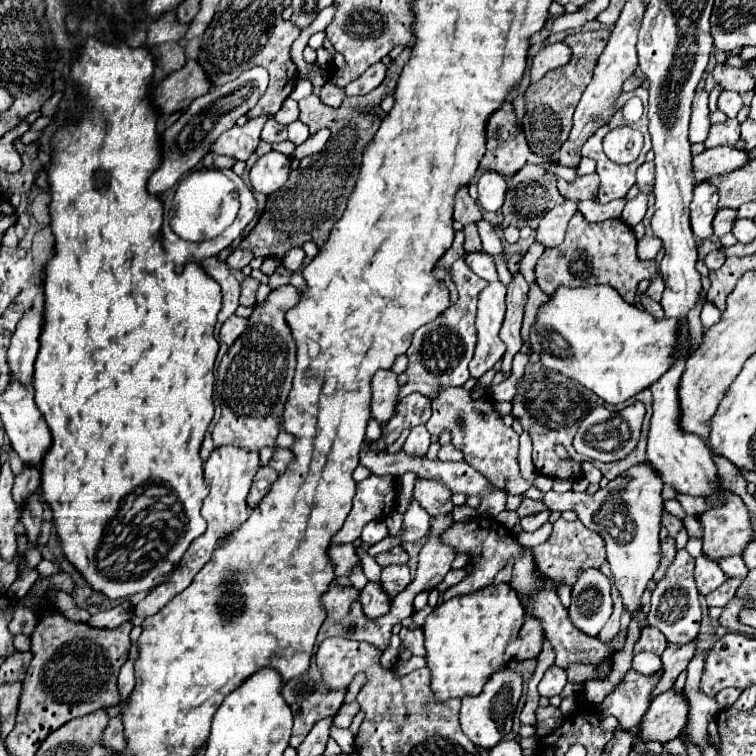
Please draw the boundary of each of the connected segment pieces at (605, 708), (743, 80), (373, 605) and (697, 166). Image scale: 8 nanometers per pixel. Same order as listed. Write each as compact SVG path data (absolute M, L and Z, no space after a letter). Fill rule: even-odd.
M629 670L623 682L599 704L601 716L615 716L619 720L619 728L627 732L635 732L639 726L643 712L649 708L649 692L655 688L657 680L661 678L661 670L653 676L637 674Z
M717 64L713 70L715 82L721 84L725 90L735 90L739 94L747 90L755 90L755 80L745 68L733 68L729 64Z
M369 582L365 586L365 590L359 594L359 602L363 606L363 614L371 620L381 618L389 612L389 596L375 582Z
M713 148L713 150L705 150L699 156L693 156L693 174L695 174L695 182L703 182L711 176L719 176L719 174L727 174L731 170L741 168L741 164L745 164L747 154L745 152L737 152L735 148Z

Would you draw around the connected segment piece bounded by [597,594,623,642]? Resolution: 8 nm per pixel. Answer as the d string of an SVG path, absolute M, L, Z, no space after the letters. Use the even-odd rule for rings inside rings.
M613 594L613 614L611 614L611 618L607 620L607 624L603 626L603 630L599 632L599 640L601 642L607 642L607 640L611 640L617 632L619 632L619 620L621 620L621 614L623 614L623 604L621 604L621 596L619 594Z

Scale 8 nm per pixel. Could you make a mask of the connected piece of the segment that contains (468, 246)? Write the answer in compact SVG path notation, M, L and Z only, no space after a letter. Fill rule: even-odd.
M473 224L471 230L465 230L465 252L481 252L481 238L477 232L477 226Z

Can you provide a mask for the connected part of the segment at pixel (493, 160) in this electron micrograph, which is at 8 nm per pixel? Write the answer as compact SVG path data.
M505 102L501 106L501 110L497 110L489 122L487 122L487 152L481 160L481 168L483 170L491 170L491 172L497 172L505 178L511 178L515 172L519 172L525 164L546 164L547 172L549 174L555 174L559 178L563 178L568 182L573 182L577 178L578 174L575 168L565 167L560 164L555 165L549 162L548 157L537 156L529 150L527 146L527 140L523 136L523 128L521 124L517 122L517 116L515 116L515 110L513 110L513 104Z

